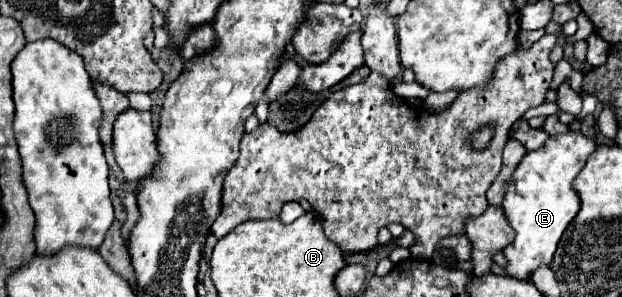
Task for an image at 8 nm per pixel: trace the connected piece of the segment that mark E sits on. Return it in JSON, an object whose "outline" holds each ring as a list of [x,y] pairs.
{"outline":[[[564,132],[550,136],[542,148],[526,152],[526,156],[512,174],[502,202],[504,216],[516,232],[516,238],[502,250],[502,254],[506,256],[504,272],[508,276],[518,280],[530,280],[540,266],[552,264],[552,256],[556,252],[560,236],[580,208],[580,198],[576,196],[572,182],[584,168],[594,148],[596,142],[584,138],[582,132]]]}

